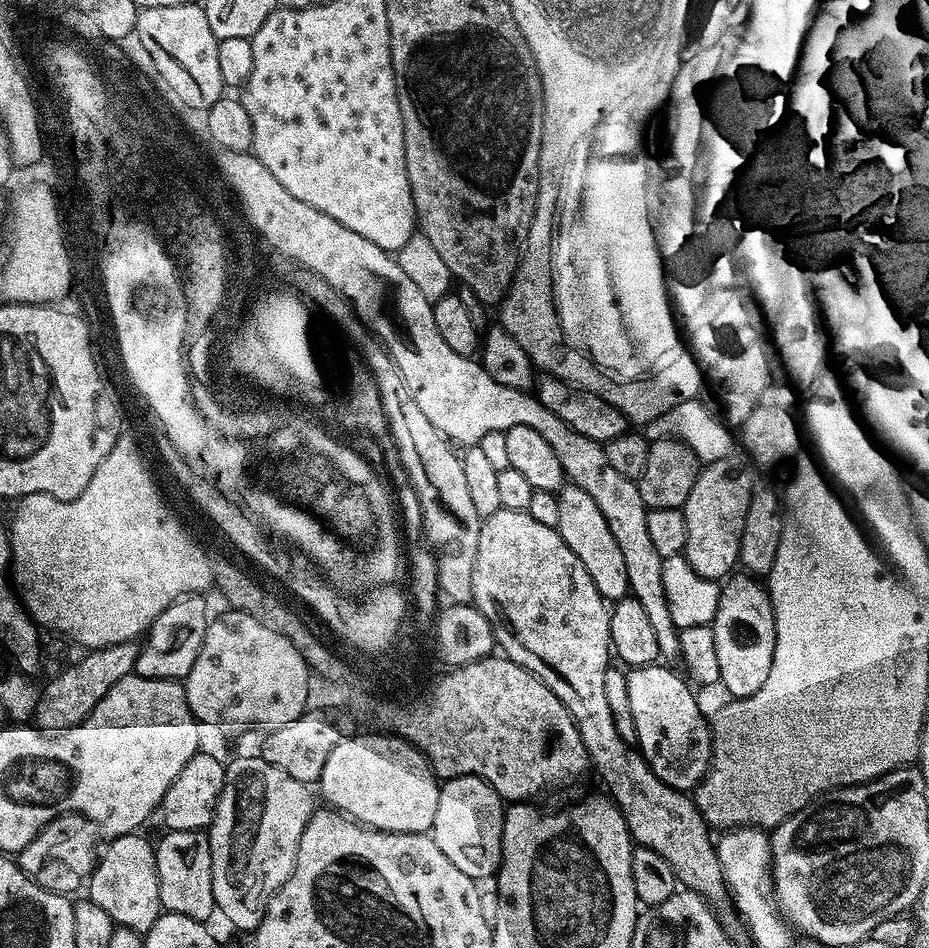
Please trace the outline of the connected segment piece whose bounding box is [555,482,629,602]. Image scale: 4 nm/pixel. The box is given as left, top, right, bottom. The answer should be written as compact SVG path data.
M568 482L561 487L556 496L558 518L555 529L560 533L562 542L572 551L577 564L581 564L590 574L590 582L603 596L605 601L615 602L629 595L626 564L622 562L622 552L614 542L614 536L606 526L606 520L589 496Z

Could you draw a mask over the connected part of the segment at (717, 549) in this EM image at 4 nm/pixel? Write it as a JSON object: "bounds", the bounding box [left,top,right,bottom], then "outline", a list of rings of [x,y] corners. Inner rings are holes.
{"bounds":[682,454,754,581],"outline":[[[731,454],[718,461],[705,463],[697,474],[694,490],[690,490],[690,498],[686,498],[682,509],[682,555],[694,570],[694,574],[704,580],[723,581],[733,571],[731,568],[737,567],[740,558],[742,526],[746,526],[746,510],[750,510],[754,469],[747,455],[739,455]]]}

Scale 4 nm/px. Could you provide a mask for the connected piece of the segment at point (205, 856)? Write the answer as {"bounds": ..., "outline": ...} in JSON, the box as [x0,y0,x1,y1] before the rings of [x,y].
{"bounds":[155,830,216,921],"outline":[[[174,830],[165,831],[163,835],[160,844],[158,840],[155,845],[161,909],[174,914],[186,914],[186,918],[211,921],[211,916],[216,912],[216,903],[207,831]]]}

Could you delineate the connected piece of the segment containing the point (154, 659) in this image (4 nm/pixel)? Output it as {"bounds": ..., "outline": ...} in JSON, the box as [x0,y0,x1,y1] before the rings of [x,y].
{"bounds":[135,594,210,681],"outline":[[[193,594],[183,597],[170,605],[148,629],[140,644],[140,653],[136,659],[135,675],[145,676],[151,680],[183,681],[190,674],[194,662],[198,658],[198,650],[202,650],[202,642],[206,638],[206,630],[210,623],[208,608],[204,605],[205,597]]]}

